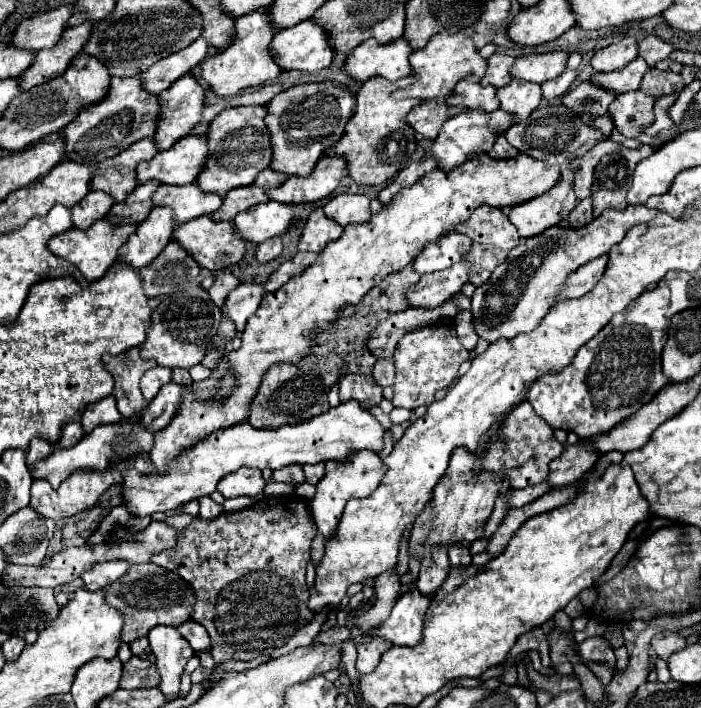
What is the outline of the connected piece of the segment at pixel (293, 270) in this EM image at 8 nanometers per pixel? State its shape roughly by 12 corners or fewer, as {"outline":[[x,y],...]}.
{"outline":[[283,264],[269,276],[265,290],[275,292],[293,276],[303,272],[303,266]]}

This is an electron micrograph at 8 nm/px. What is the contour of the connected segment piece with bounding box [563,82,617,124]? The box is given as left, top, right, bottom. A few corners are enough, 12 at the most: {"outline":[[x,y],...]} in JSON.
{"outline":[[583,82],[563,96],[563,104],[591,124],[607,114],[617,94]]}

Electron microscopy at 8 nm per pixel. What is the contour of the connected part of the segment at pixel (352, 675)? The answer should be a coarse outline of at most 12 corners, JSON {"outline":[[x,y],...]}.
{"outline":[[350,641],[343,642],[342,663],[351,680],[359,679],[355,670],[357,648]]}

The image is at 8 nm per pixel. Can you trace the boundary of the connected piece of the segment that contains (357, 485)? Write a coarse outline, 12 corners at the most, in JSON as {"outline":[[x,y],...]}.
{"outline":[[377,452],[327,462],[311,500],[331,538],[347,500],[369,496],[385,476]]}

